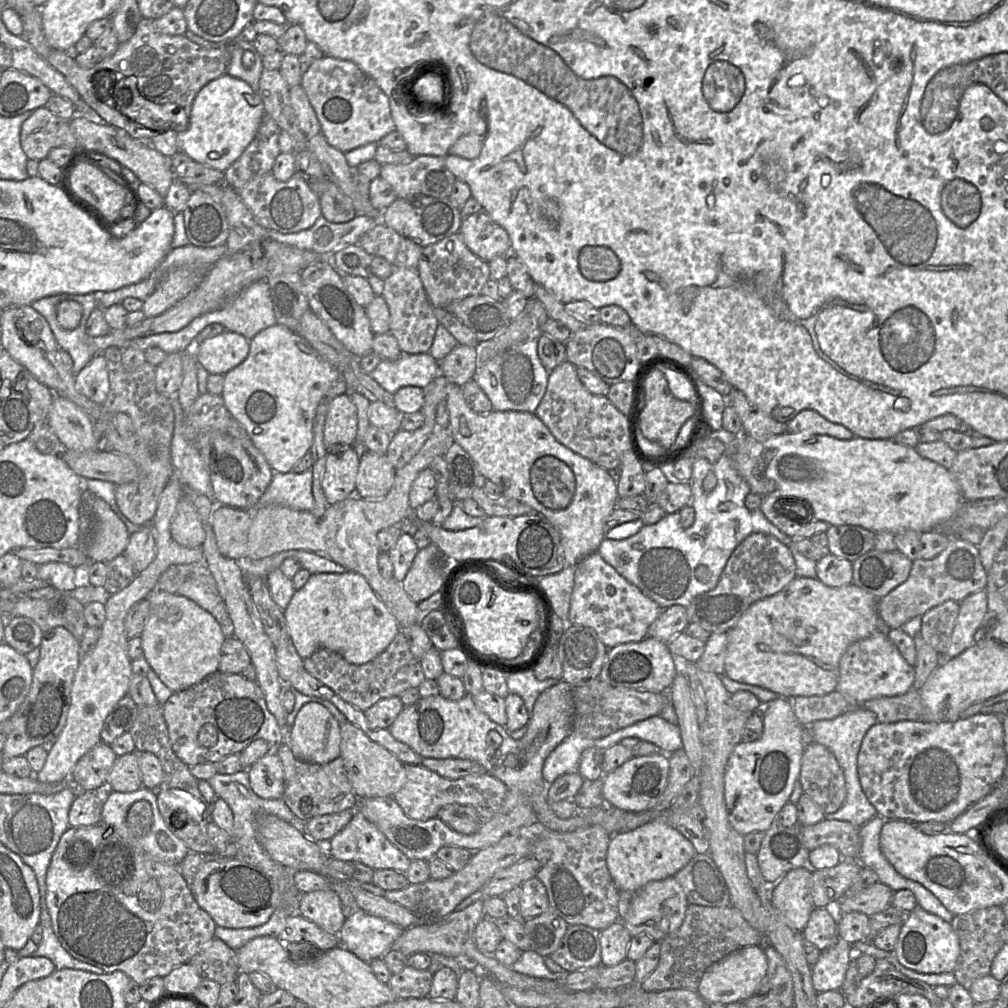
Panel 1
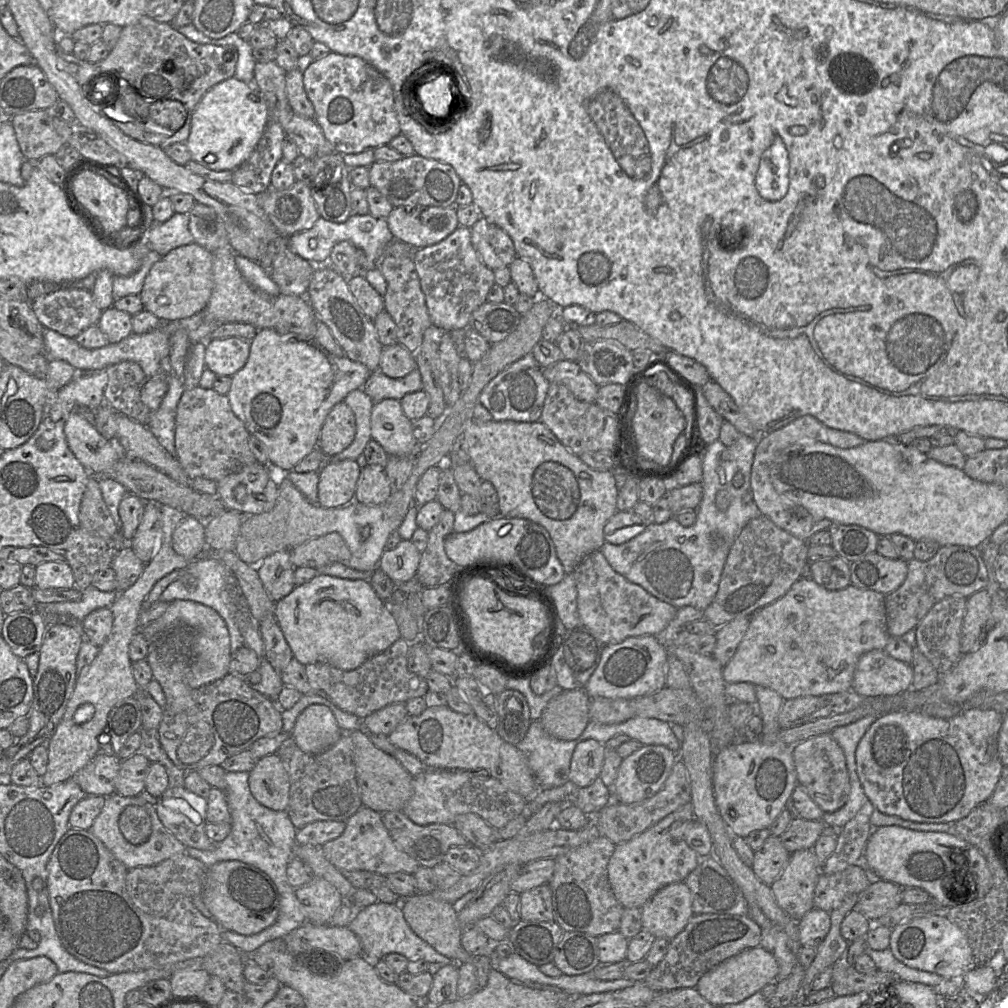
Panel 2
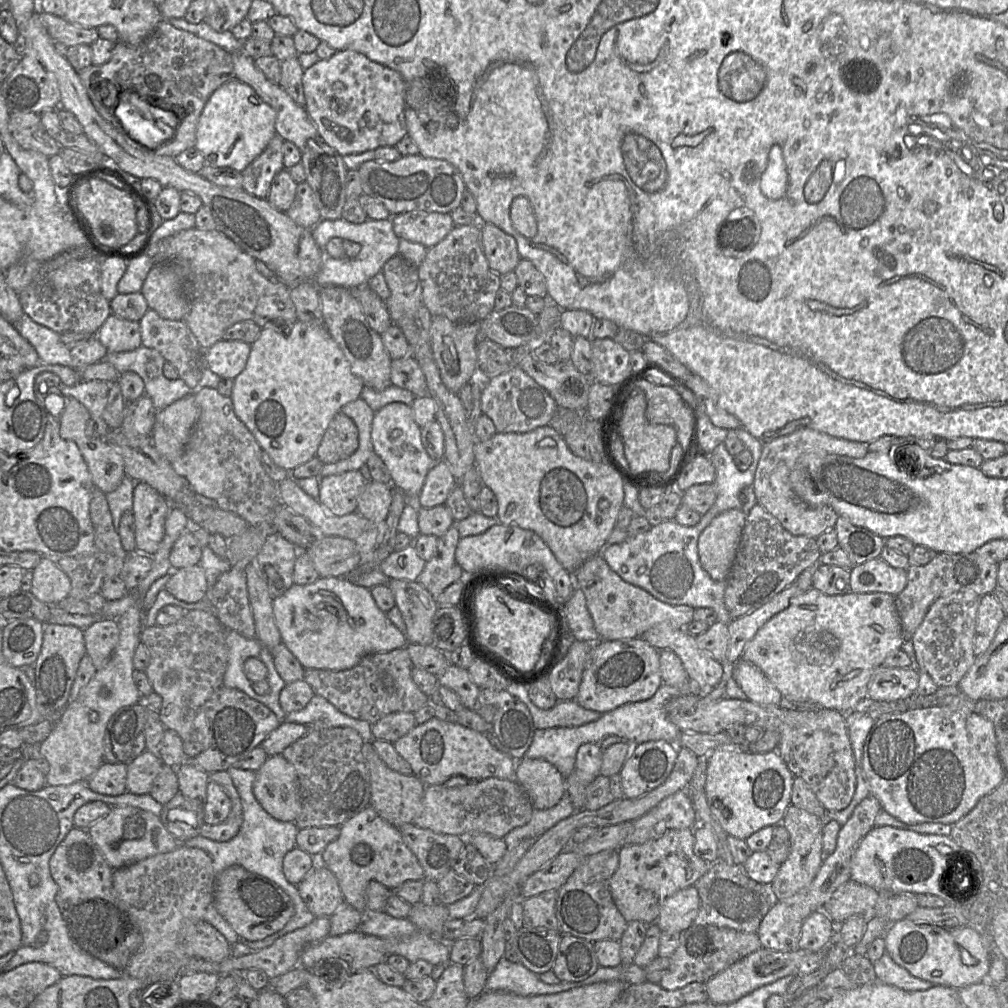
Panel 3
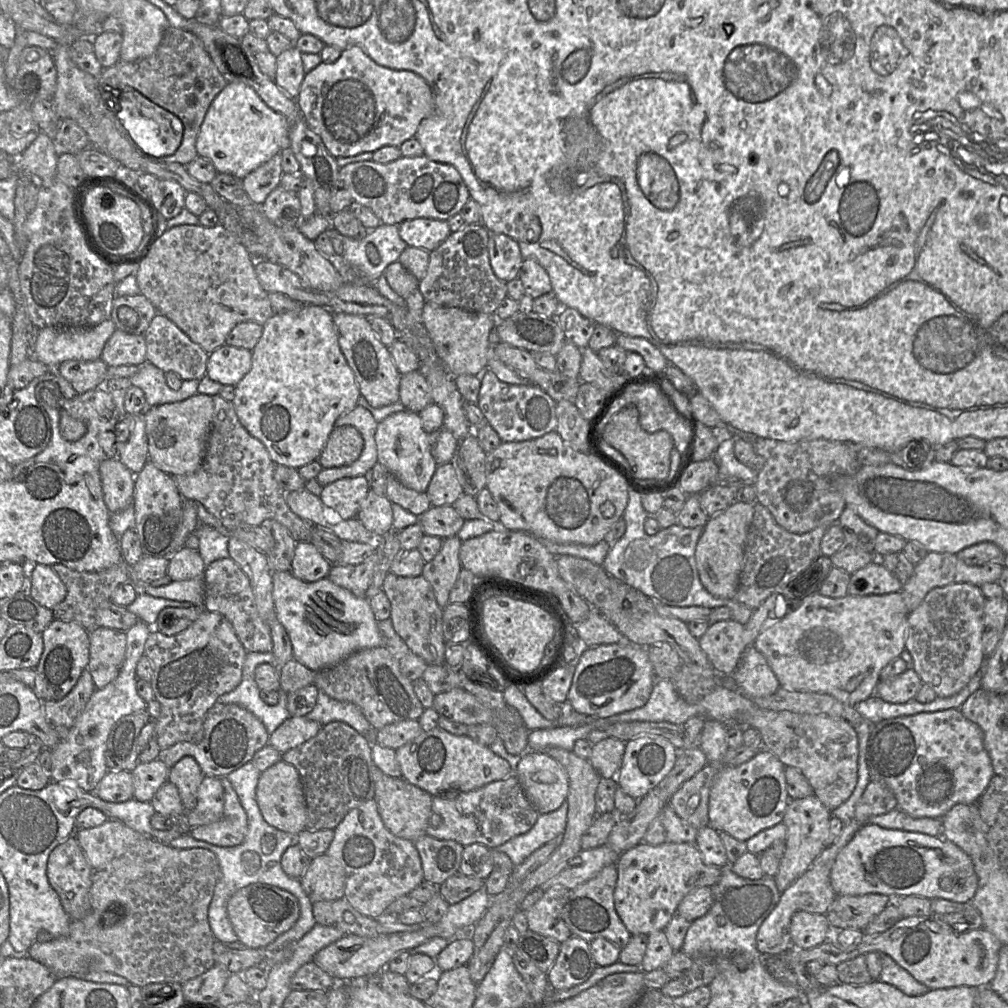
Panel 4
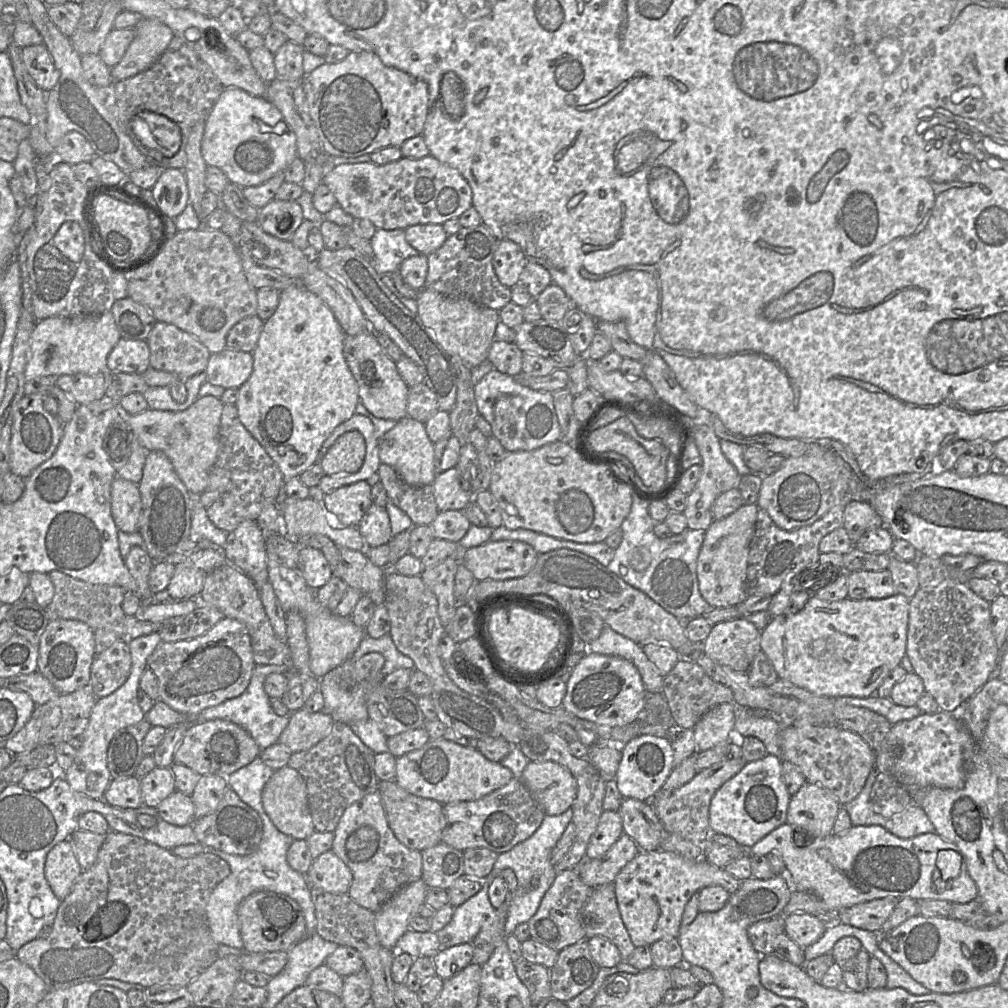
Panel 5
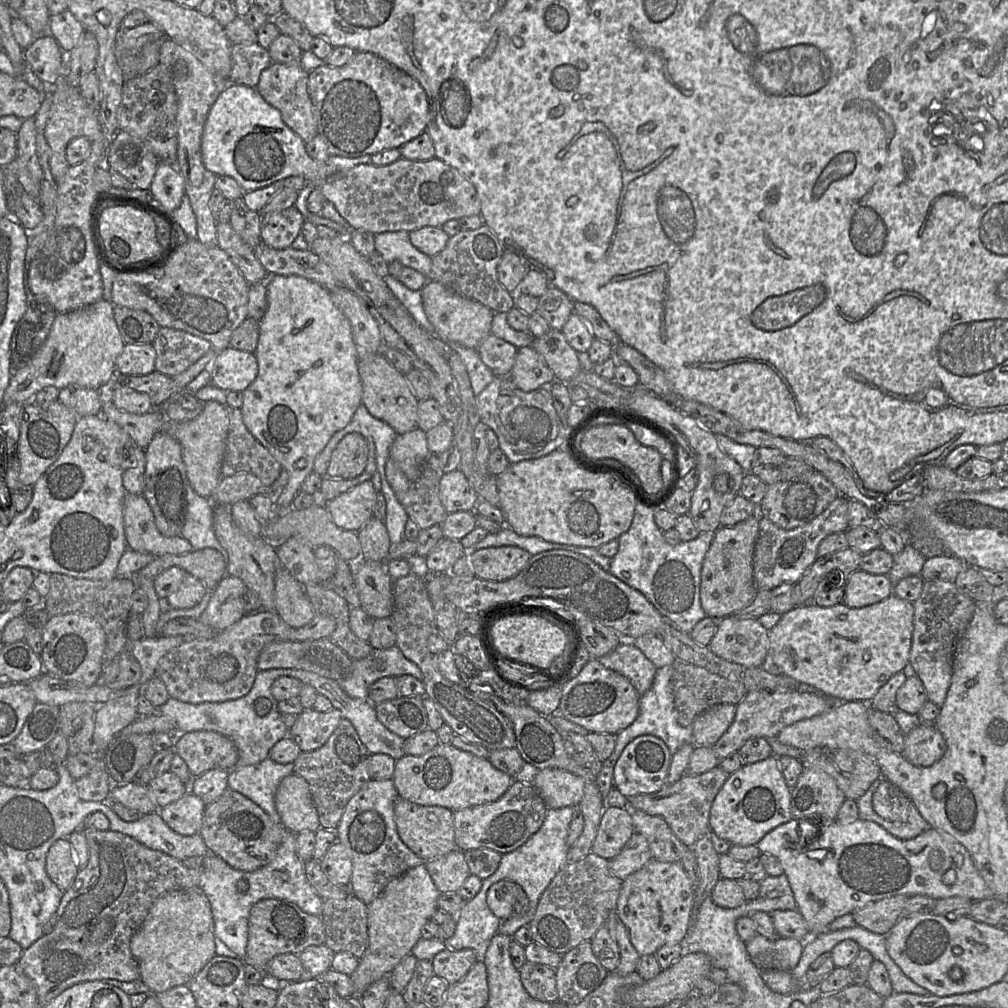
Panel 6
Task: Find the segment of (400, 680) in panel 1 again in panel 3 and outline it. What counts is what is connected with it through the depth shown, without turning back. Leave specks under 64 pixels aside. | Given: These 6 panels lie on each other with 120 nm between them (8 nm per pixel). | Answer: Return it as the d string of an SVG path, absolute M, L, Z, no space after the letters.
M402 647L366 655L356 666L347 670L305 669L304 680L316 695L327 699L342 713L374 724L391 713L415 713L428 703L429 697L412 679L413 667L407 647Z

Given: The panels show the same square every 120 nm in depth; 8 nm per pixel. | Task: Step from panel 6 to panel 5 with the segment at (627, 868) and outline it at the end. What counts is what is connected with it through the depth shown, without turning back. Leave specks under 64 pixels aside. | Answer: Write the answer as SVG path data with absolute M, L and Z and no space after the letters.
M623 833L602 857L585 858L577 866L579 876L593 889L603 884L614 883L621 869L640 851L634 840Z

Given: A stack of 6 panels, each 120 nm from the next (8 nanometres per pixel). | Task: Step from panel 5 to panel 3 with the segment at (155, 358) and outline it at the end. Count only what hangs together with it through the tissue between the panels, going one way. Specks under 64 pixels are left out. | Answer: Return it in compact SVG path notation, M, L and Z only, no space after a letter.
M148 309L139 321L142 345L161 353L166 361L174 365L181 379L192 389L198 388L202 371L205 368L205 351L184 320L170 320Z

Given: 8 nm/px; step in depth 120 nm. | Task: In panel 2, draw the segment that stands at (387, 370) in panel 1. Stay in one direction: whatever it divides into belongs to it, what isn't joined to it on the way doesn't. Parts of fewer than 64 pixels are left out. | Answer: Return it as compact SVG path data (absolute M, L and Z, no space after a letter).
M418 368L398 379L390 378L377 370L371 373L362 389L377 403L384 399L400 400L406 394L423 390L423 384Z

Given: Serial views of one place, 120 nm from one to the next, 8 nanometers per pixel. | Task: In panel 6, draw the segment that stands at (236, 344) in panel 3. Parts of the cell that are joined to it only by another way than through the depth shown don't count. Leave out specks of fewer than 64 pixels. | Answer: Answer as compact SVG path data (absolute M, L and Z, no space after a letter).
M228 347L210 366L211 383L225 391L244 391L258 375L254 353Z

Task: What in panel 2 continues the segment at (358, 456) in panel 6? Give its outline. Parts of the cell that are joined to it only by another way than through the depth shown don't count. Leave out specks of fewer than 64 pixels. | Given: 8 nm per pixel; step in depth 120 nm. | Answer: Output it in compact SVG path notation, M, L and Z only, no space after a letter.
M341 401L333 406L325 419L320 431L318 449L325 458L331 458L349 447L355 434L354 413L344 401Z

